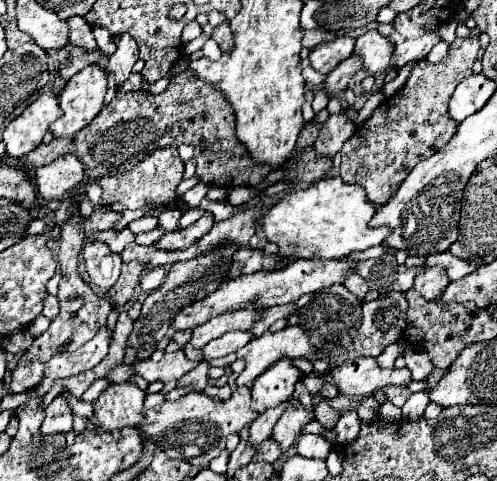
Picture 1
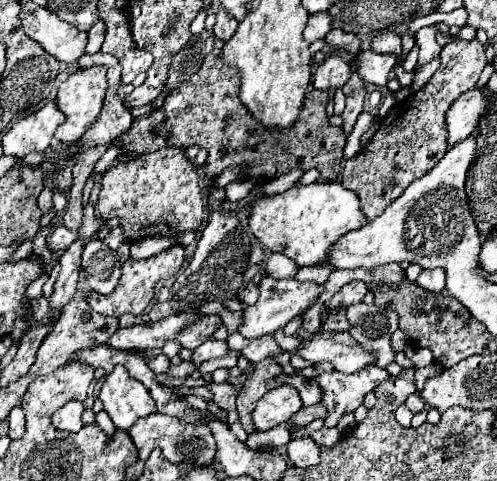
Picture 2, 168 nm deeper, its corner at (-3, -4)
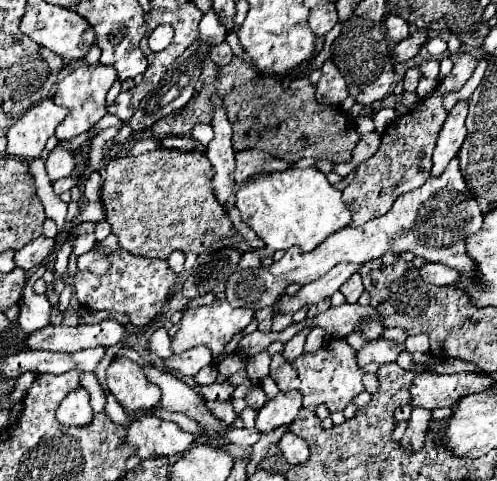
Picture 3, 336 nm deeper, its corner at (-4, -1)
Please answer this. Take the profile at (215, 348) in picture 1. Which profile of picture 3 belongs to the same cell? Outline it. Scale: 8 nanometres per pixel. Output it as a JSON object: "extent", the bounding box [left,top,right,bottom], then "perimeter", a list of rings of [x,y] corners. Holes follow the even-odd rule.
{"extent":[164,345,212,377],"perimeter":[[[200,345],[200,347],[194,347],[194,349],[188,349],[180,355],[172,355],[164,361],[164,371],[178,371],[180,375],[186,375],[186,377],[194,377],[202,367],[210,365],[212,363],[212,355],[210,351]]]}

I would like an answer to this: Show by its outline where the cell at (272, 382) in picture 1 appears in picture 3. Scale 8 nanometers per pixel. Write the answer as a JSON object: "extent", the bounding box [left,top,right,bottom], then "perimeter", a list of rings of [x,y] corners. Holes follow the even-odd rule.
{"extent":[256,391,302,433],"perimeter":[[[298,391],[280,393],[258,411],[256,429],[260,433],[270,433],[276,427],[290,425],[300,409],[302,409],[302,397]]]}

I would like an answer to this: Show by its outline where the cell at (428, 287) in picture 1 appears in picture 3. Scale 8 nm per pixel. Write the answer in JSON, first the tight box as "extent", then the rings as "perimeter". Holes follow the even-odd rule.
{"extent":[420,263,460,285],"perimeter":[[[426,263],[420,269],[420,275],[426,283],[432,283],[432,285],[456,285],[456,281],[460,277],[460,273],[456,273],[456,269],[440,265],[440,263]]]}

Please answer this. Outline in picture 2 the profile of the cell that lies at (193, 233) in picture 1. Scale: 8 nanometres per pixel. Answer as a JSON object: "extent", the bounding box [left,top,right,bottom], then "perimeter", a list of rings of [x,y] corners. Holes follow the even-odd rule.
{"extent":[87,244,187,318],"perimeter":[[[175,244],[175,246],[171,246],[171,248],[167,248],[167,250],[159,252],[159,254],[155,254],[155,256],[151,256],[151,258],[145,258],[145,260],[127,260],[127,262],[123,264],[123,268],[121,268],[121,280],[119,280],[117,288],[115,288],[109,296],[101,296],[101,294],[97,294],[97,292],[91,292],[91,294],[87,296],[89,306],[91,306],[95,312],[103,314],[103,316],[115,316],[115,318],[119,318],[119,316],[123,316],[123,314],[139,316],[139,314],[147,308],[147,304],[151,302],[153,292],[155,292],[155,286],[157,286],[163,278],[169,278],[169,276],[173,276],[175,272],[181,270],[181,266],[185,264],[185,258],[187,258],[185,254],[187,254],[185,246]]]}

